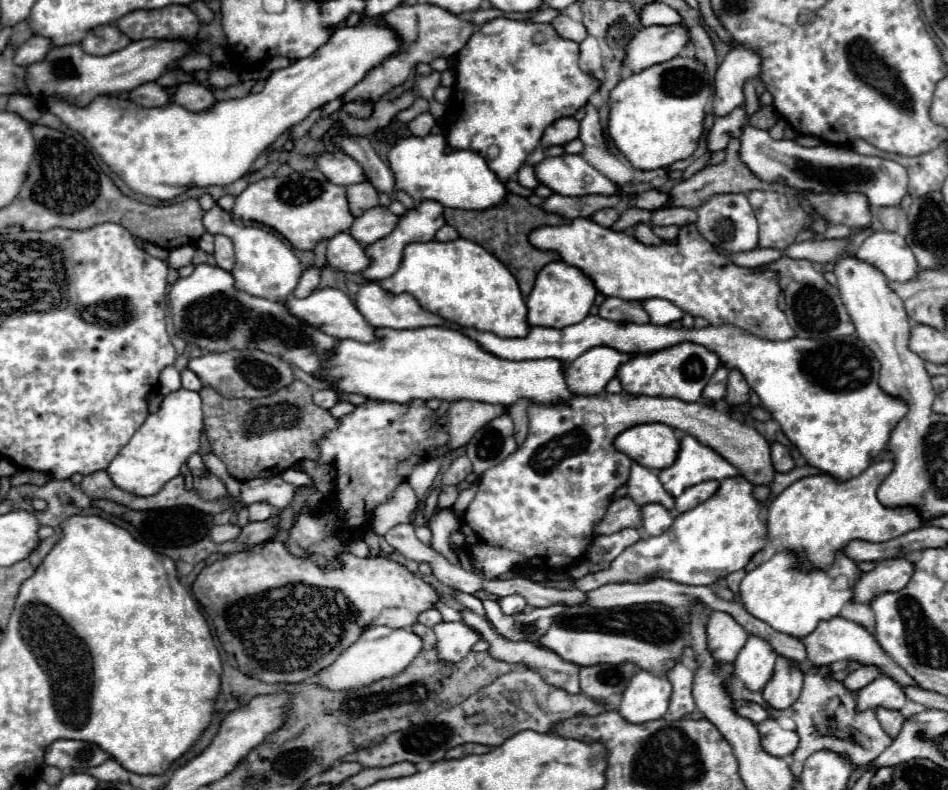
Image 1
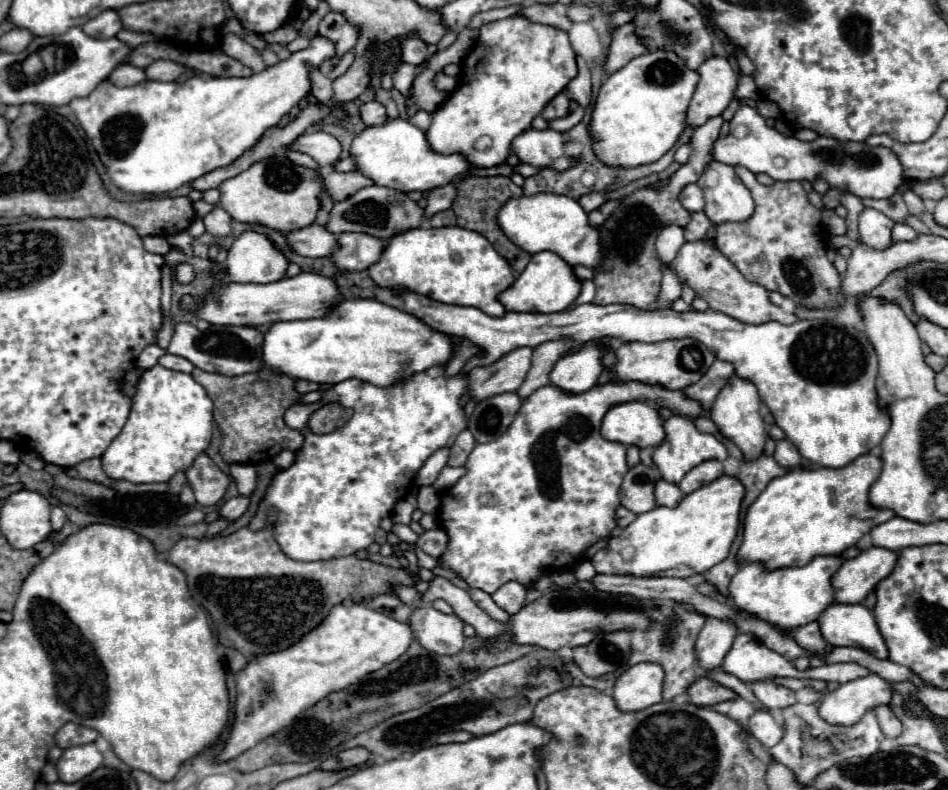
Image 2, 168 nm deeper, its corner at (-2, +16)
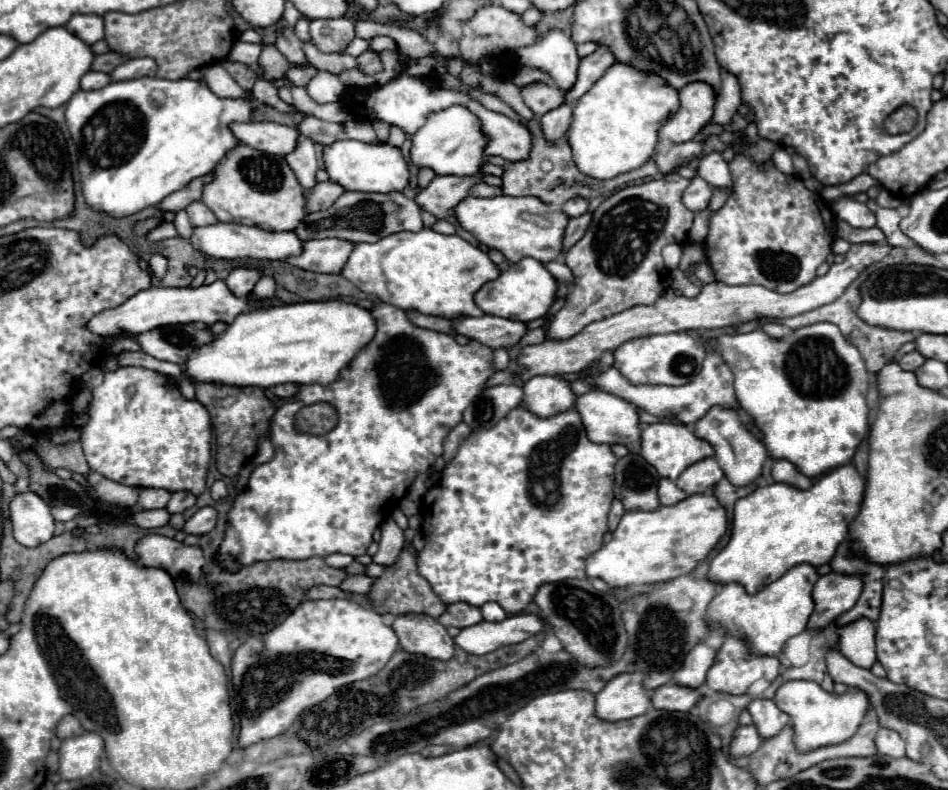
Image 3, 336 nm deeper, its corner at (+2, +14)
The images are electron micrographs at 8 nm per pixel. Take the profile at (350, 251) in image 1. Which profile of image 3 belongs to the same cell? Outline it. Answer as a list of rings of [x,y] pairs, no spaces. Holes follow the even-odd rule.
[[[212,224],[204,228],[194,228],[192,234],[192,244],[196,250],[212,256],[212,258],[224,258],[224,260],[234,260],[234,258],[260,258],[260,260],[286,260],[290,256],[298,256],[304,250],[304,242],[292,232],[266,232],[256,226],[242,226],[242,224]]]

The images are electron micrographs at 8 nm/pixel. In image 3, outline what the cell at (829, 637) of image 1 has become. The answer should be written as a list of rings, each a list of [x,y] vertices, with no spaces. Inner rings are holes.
[[[858,618],[846,626],[836,628],[836,648],[856,666],[872,668],[876,662],[876,644],[874,644],[874,622],[868,618]]]

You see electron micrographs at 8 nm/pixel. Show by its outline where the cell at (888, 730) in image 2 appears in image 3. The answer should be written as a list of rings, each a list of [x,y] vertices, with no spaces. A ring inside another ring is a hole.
[[[880,728],[878,730],[878,734],[876,734],[876,746],[878,746],[880,754],[894,756],[894,758],[904,756],[904,742],[902,742],[902,738],[900,738],[898,732],[894,732],[890,728]]]

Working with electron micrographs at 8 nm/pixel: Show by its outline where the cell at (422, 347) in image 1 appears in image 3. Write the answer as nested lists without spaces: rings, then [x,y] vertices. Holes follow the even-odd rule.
[[[342,300],[328,302],[296,302],[296,304],[278,304],[264,310],[252,310],[240,314],[214,342],[194,350],[188,358],[186,372],[200,382],[220,382],[232,386],[276,386],[284,382],[294,384],[332,384],[340,378],[340,372],[364,350],[376,334],[376,320],[370,310],[348,304]]]

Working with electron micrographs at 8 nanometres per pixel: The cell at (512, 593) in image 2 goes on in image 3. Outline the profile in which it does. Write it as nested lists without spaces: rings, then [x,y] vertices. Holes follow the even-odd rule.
[[[486,602],[480,610],[482,610],[484,620],[490,620],[490,622],[500,622],[500,620],[504,620],[508,616],[498,602]]]

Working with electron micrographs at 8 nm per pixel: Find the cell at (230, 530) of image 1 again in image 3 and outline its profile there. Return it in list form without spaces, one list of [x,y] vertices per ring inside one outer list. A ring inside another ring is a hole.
[[[138,510],[132,520],[142,528],[162,528],[170,522],[170,516],[172,514],[166,514],[166,510]]]

